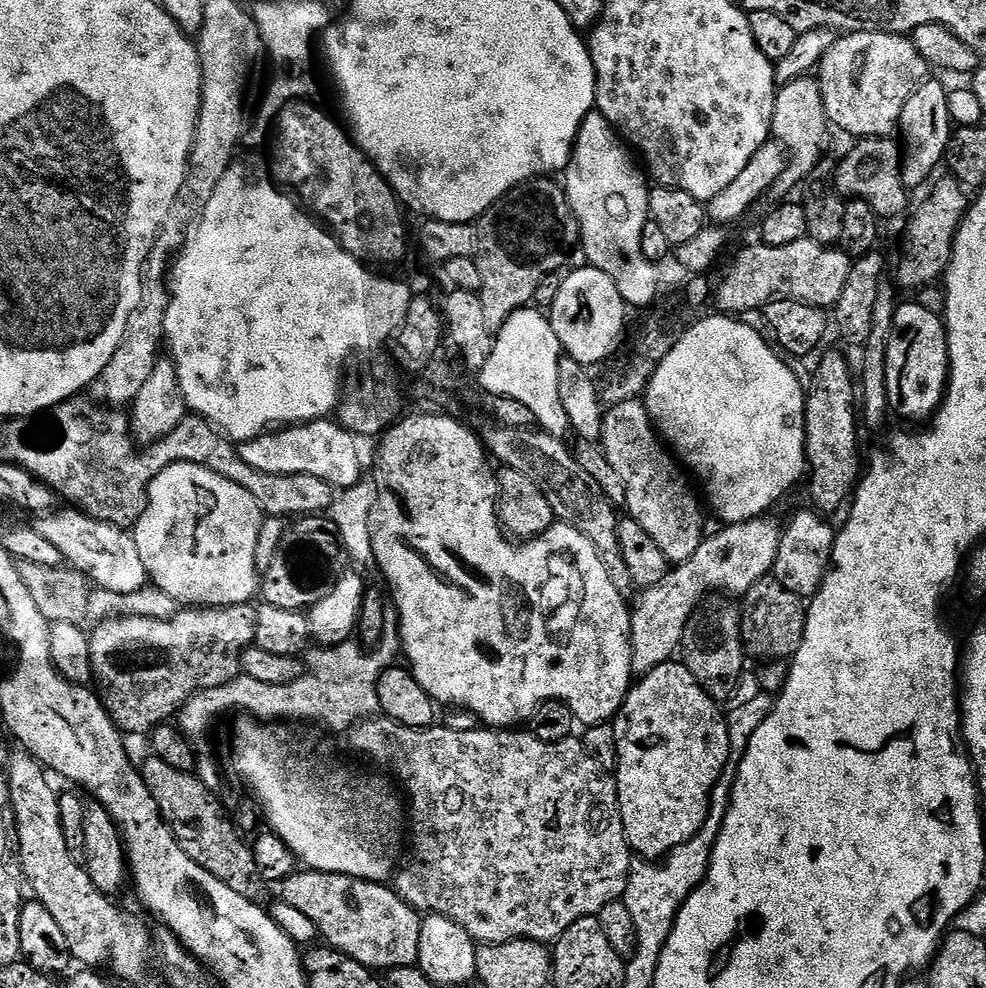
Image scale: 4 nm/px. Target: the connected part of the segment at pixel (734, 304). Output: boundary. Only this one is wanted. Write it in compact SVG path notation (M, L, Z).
M805 238L799 240L798 242L790 242L786 246L770 246L769 244L765 244L763 242L756 242L756 245L753 248L744 248L740 253L736 256L736 261L733 262L732 265L728 268L728 273L725 274L724 277L720 280L720 285L715 285L714 288L714 300L716 296L716 304L721 313L724 314L739 314L744 311L754 311L756 309L763 309L765 304L769 304L771 300L779 300L781 298L786 300L801 300L804 304L813 304L816 308L822 308L825 310L831 309L838 302L838 298L842 294L842 286L846 286L846 278L850 274L850 270L852 269L852 260L847 251L841 250L839 252L839 247L829 246L827 244L820 244L817 241L814 241L809 238Z

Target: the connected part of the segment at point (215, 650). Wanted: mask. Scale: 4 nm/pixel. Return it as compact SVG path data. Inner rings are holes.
M251 603L231 604L225 608L188 606L176 611L168 620L120 616L97 623L88 637L92 674L95 683L104 687L104 706L116 727L125 733L149 733L156 725L173 717L195 692L218 687L231 680L240 672L240 658L244 649L254 641L255 625L256 608Z

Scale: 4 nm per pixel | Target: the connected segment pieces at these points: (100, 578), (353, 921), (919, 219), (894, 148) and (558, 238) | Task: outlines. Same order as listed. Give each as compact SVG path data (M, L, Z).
M79 510L53 511L35 521L34 527L42 538L58 546L61 557L71 567L83 572L97 588L116 591L118 594L134 594L149 583L146 566L142 566L142 554L138 554L136 537L131 531L90 518Z
M297 870L291 876L287 876L279 888L279 899L290 902L290 906L296 907L297 910L302 910L302 914L306 914L306 918L310 918L310 922L314 922L322 940L324 936L323 943L327 947L336 948L342 954L362 962L367 968L373 970L410 967L417 963L422 916L396 893L395 887L384 882L359 880L353 876L343 876L333 872Z
M937 179L936 189L925 198L924 205L916 213L911 213L912 221L904 232L904 257L900 260L901 289L904 287L919 290L925 286L935 285L948 271L952 243L956 240L956 231L964 221L964 215L968 213L970 196L959 180L947 179Z
M887 136L860 138L853 144L856 145L841 158L840 165L837 163L834 168L834 187L840 196L859 198L868 203L880 218L896 216L904 211L907 213L910 189L902 182L900 173L901 145Z
M533 178L519 184L516 188L512 188L506 193L501 200L497 200L494 206L490 206L480 215L478 223L475 225L478 234L478 250L474 257L478 266L478 274L482 274L482 286L480 287L480 301L482 302L482 310L486 313L486 322L493 326L499 326L506 322L506 318L510 318L510 314L514 314L520 308L527 308L536 299L536 291L540 289L540 285L549 279L551 272L556 272L568 260L568 255L572 252L572 247L580 244L580 223L574 214L574 210L568 201L568 195L564 193L563 187L559 183L556 184L552 178Z

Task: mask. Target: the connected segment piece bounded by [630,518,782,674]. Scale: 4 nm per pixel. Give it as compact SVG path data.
M755 518L721 527L721 532L713 536L711 533L700 543L689 560L669 570L662 582L639 593L636 604L634 600L630 608L633 673L649 672L651 668L669 663L677 655L688 620L709 594L745 594L772 572L782 528L779 523L776 525L774 521L766 519Z

